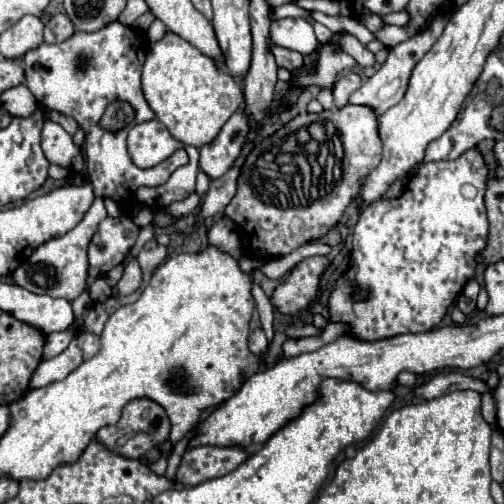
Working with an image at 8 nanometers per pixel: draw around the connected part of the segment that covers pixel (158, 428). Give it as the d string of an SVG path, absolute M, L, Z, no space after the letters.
M140 398L140 400L132 400L130 404L124 406L122 418L116 426L104 426L102 430L98 430L96 440L102 446L106 446L106 450L116 452L120 456L134 458L134 460L146 456L150 462L156 462L160 458L158 446L162 442L166 442L168 436L170 436L170 420L168 420L164 408L148 398Z

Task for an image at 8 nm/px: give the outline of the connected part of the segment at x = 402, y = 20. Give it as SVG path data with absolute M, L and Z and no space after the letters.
M392 12L392 14L382 16L382 20L384 20L386 24L396 24L396 26L406 26L406 24L410 22L408 12Z

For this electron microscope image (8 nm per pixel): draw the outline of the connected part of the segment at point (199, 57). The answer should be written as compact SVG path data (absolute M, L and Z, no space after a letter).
M166 32L162 40L152 44L150 54L146 56L146 62L142 68L142 90L144 90L144 96L150 104L150 108L156 112L158 120L168 128L168 132L178 142L182 142L186 146L196 146L196 148L210 144L214 140L214 136L218 136L224 122L244 102L240 84L224 68L220 68L210 56L202 54L196 46L192 46L190 42L186 42L184 38L180 38L174 32Z

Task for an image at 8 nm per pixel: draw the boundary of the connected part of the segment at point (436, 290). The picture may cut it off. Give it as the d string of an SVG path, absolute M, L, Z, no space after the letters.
M472 148L458 160L422 164L416 176L406 184L402 196L372 202L366 212L360 214L360 220L354 228L350 268L342 274L330 294L330 320L346 322L354 336L370 342L406 332L428 332L430 328L438 326L446 314L446 308L474 276L474 256L486 246L486 180L488 170L482 154Z

